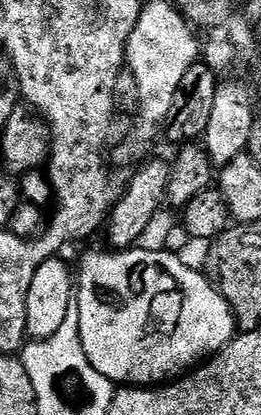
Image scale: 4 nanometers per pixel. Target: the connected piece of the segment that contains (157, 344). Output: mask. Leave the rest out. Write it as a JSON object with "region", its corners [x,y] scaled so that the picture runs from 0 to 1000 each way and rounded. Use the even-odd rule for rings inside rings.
{"region":[[[418,600],[402,605],[356,605],[310,624],[310,682],[287,692],[287,737],[303,745],[303,812],[318,822],[318,851],[333,851],[333,870],[395,899],[437,928],[506,928],[517,933],[563,933],[575,928],[628,928],[713,901],[728,889],[751,887],[774,870],[851,846],[862,834],[912,805],[916,790],[893,764],[893,747],[874,725],[831,699],[828,689],[774,655],[724,648],[701,639],[682,612],[663,612],[644,600],[586,607],[575,600],[498,600],[452,605]]]}

